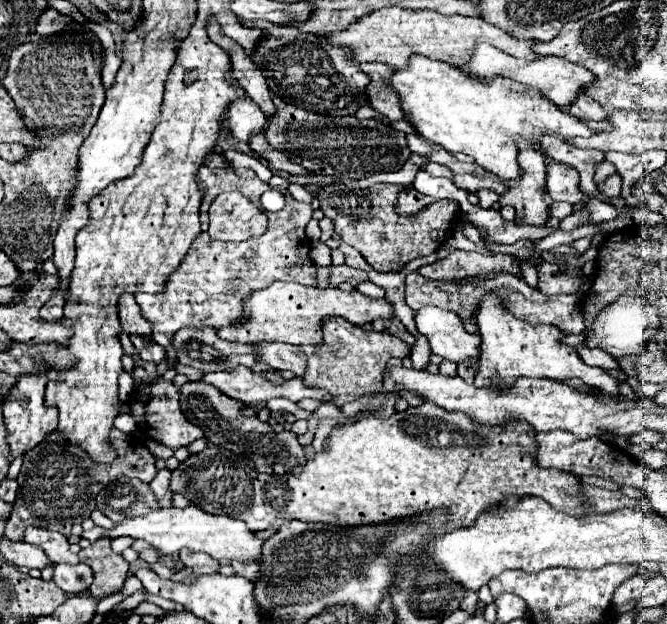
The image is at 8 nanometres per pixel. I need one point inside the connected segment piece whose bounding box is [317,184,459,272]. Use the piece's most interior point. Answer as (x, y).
(366, 219)

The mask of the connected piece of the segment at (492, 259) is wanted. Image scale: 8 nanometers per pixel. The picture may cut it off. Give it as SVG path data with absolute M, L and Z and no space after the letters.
M455 250L447 258L437 260L435 264L419 268L419 274L429 280L471 280L483 278L493 272L509 272L521 278L521 264L515 256L505 254L479 254L479 252L463 252Z

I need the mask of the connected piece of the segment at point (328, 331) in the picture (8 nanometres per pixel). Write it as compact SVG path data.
M331 318L323 322L325 340L321 346L301 346L307 354L305 384L325 388L335 398L337 406L357 400L365 394L375 394L383 386L385 364L389 358L405 358L411 354L411 346L403 340L375 330L363 330L349 324L343 318Z

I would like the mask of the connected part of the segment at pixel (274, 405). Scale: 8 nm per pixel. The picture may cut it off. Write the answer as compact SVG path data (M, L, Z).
M276 398L267 402L267 408L272 412L283 412L283 414L292 414L297 419L308 419L311 414L309 411L299 410L297 404L293 404L290 400Z

